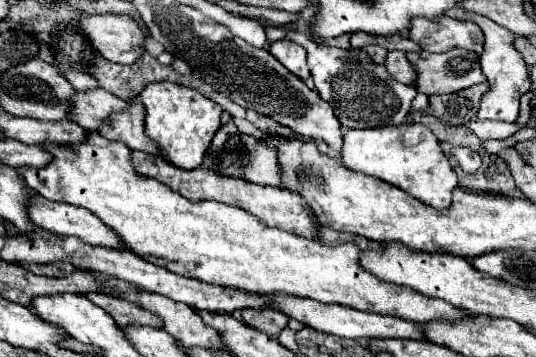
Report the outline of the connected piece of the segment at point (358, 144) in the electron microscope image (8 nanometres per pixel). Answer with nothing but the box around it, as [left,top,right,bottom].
[342,124,458,210]

